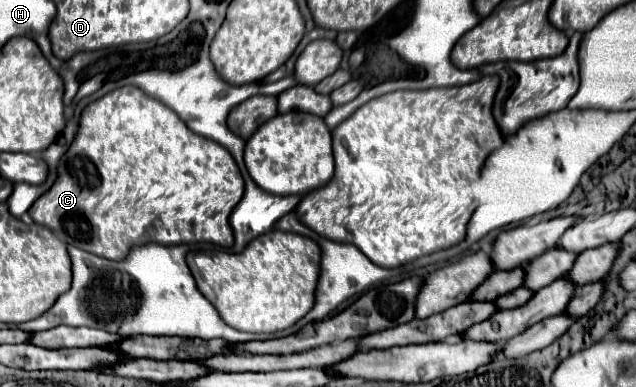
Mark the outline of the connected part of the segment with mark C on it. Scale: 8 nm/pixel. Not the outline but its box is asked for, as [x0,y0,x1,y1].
[27,85,243,261]

